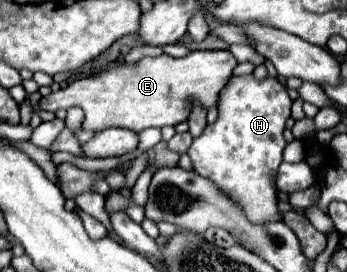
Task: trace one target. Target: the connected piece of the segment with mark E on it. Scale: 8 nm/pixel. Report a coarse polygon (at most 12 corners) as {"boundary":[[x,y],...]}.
{"boundary":[[229,50],[111,64],[41,98],[83,130],[177,126],[217,106]]}

